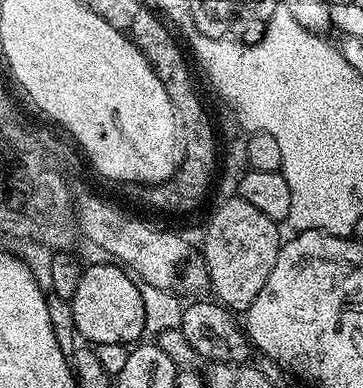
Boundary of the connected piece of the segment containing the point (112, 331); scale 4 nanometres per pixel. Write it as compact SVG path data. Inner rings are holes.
M89 263L85 267L78 282L78 290L74 292L70 301L72 324L89 340L85 340L89 345L116 343L132 346L146 332L140 284L119 263L107 263Z

